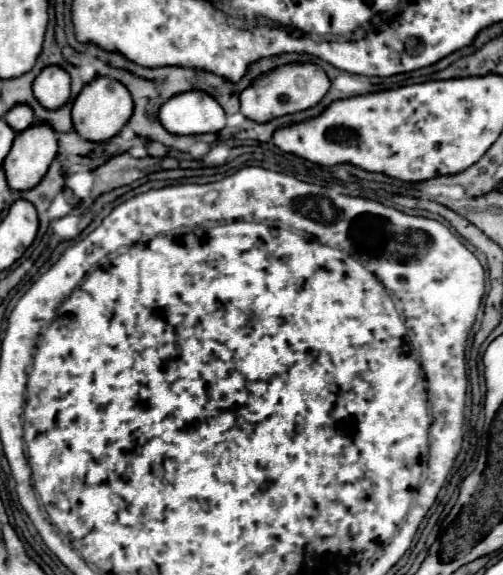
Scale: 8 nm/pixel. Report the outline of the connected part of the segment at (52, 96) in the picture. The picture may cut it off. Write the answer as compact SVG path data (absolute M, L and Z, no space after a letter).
M46 67L34 81L34 97L44 109L60 109L70 99L70 77L62 67Z

